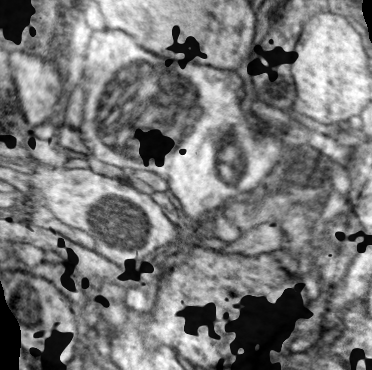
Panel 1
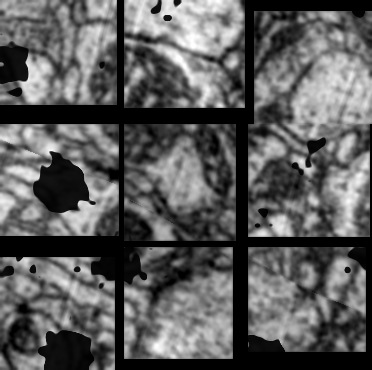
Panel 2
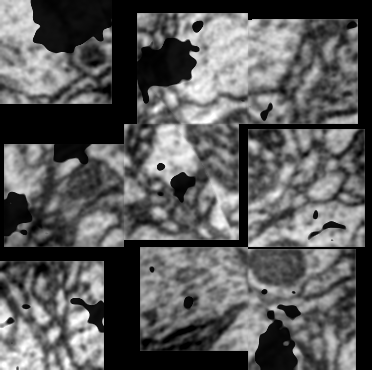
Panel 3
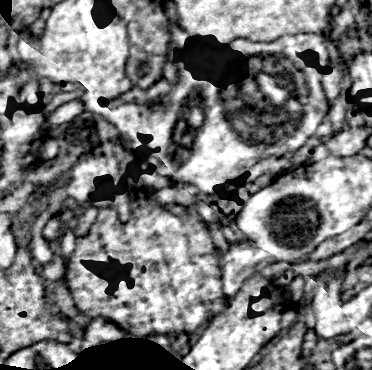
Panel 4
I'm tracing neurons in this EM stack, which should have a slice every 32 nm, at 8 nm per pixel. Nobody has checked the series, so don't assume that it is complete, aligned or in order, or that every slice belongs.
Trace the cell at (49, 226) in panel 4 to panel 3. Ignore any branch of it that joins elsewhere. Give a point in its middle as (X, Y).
(42, 290)

